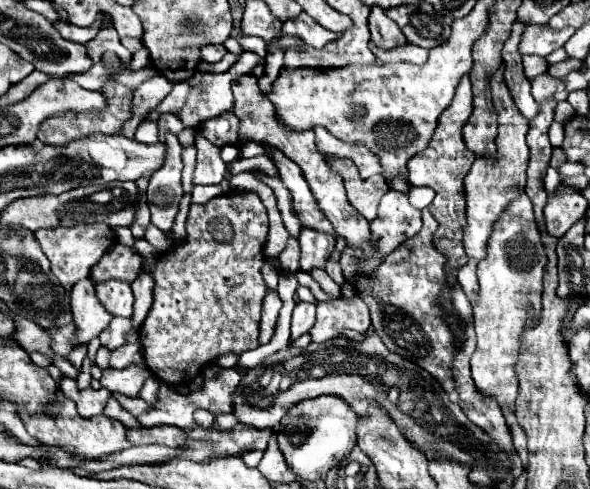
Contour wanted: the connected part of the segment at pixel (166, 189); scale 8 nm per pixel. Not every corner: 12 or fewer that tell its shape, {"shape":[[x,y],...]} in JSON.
{"shape":[[182,145],[146,189],[152,223],[170,233],[182,191]]}

